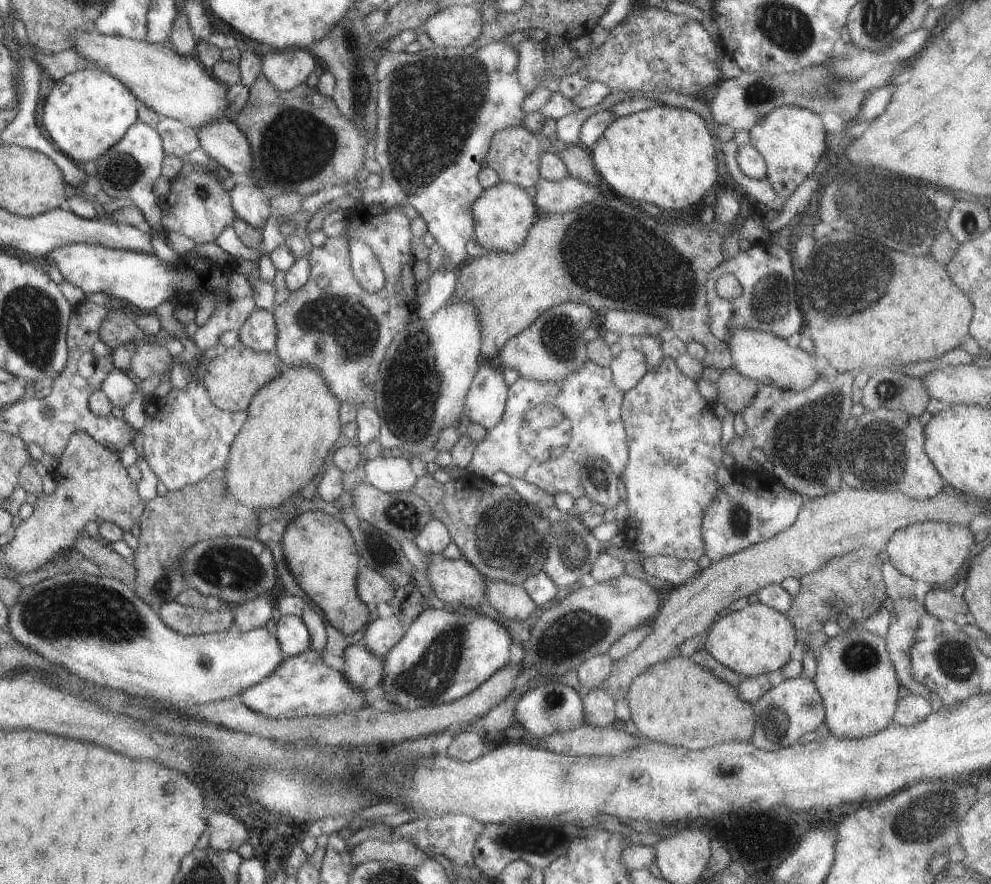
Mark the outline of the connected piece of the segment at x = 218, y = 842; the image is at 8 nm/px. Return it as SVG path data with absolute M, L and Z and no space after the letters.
M210 813L206 816L208 844L222 852L236 851L242 842L248 840L248 830L234 816L224 813Z

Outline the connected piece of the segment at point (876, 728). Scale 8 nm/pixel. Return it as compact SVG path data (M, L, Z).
M857 626L829 638L820 649L812 679L825 708L825 722L835 737L869 737L884 730L893 720L900 684L884 637Z

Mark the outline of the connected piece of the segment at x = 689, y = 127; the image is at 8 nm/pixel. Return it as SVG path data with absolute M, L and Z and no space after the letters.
M658 104L631 115L618 117L589 152L602 181L606 181L622 196L656 204L662 210L682 210L694 206L716 183L723 183L718 174L714 136L710 134L705 118L690 109Z

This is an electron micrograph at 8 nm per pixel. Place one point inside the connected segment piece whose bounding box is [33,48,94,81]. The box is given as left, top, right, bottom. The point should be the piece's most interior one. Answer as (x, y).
(59, 64)

